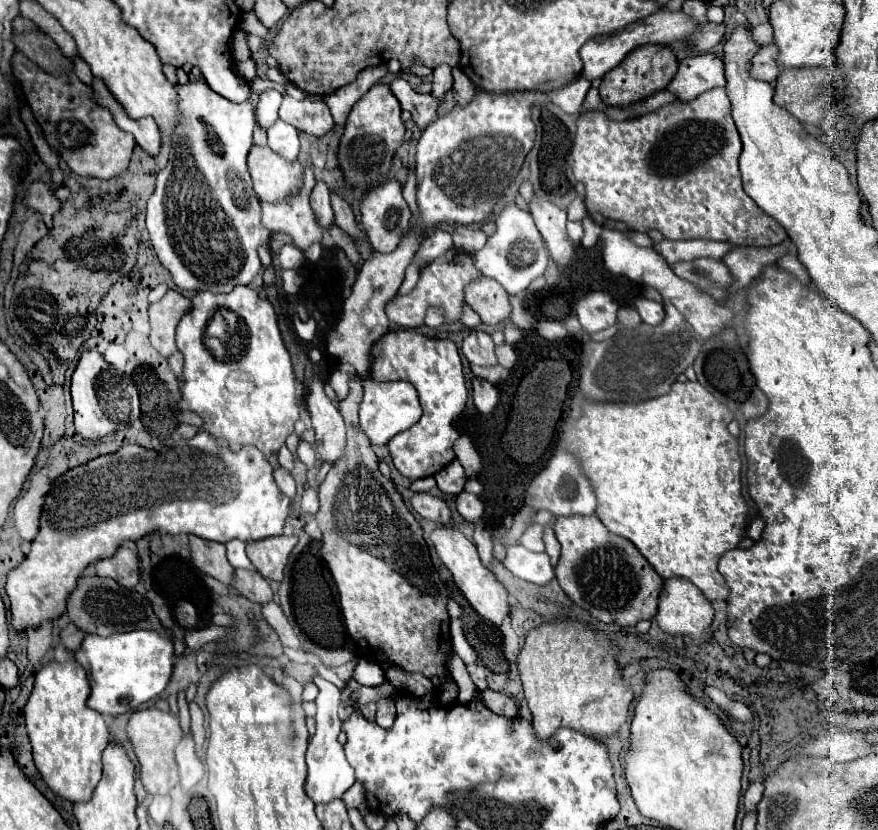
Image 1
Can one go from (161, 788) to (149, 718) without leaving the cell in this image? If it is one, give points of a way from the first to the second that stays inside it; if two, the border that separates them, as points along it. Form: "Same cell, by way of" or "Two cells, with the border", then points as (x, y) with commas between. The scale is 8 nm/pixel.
Same cell, by way of (158, 752)

